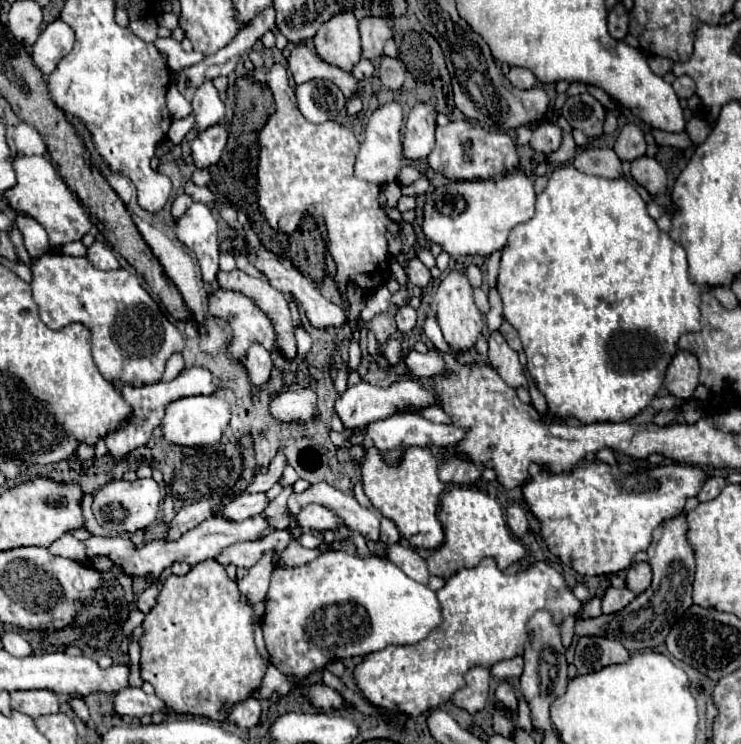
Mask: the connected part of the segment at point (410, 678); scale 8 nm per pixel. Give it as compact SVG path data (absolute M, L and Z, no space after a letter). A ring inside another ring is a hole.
M491 558L479 566L455 572L437 598L443 612L443 622L427 634L425 640L411 646L387 646L371 652L353 668L353 678L363 696L385 710L399 710L409 716L421 716L451 700L465 686L465 672L471 666L487 666L523 654L527 640L527 620L537 610L551 610L557 622L579 612L579 600L565 584L563 576L545 562L517 572L503 574Z

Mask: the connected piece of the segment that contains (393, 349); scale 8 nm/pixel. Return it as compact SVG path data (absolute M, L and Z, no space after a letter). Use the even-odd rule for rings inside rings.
M389 340L387 342L387 348L385 348L385 352L383 352L383 356L391 362L391 364L401 364L403 362L403 358L405 358L405 352L401 350L401 344L397 342L397 340Z

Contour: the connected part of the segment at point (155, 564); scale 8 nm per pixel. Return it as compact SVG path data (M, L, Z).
M213 516L213 518L201 522L199 526L191 528L189 532L185 532L175 542L163 538L163 540L151 540L151 542L143 544L141 548L137 548L129 538L121 538L121 536L91 536L83 544L85 544L85 550L87 550L87 558L97 558L97 556L109 558L117 568L121 568L131 578L143 578L147 574L159 576L173 562L187 562L187 564L195 566L199 562L215 558L215 554L219 554L219 550L223 550L223 548L227 548L227 546L231 546L235 542L255 540L267 526L269 526L269 522L263 516L253 516L253 518L245 520L245 522L229 522L225 518Z

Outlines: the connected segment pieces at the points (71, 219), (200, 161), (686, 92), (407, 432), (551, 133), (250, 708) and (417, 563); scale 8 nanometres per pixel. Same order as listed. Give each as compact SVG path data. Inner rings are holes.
M45 156L15 158L15 172L17 172L17 186L15 190L9 190L5 198L11 206L15 206L15 210L31 214L47 230L51 246L77 242L93 228L89 212L81 204L79 196L61 178L51 160L47 160Z
M211 126L193 140L193 160L199 168L207 168L221 158L221 152L227 144L227 130L223 126Z
M679 76L673 82L673 88L679 98L691 98L695 94L695 80L691 76Z
M403 412L367 426L369 442L381 452L397 446L455 446L469 430L453 424L433 424L421 414Z
M551 122L539 124L533 130L533 136L531 136L529 144L535 152L541 152L541 154L555 152L561 146L561 128L557 124L551 124Z
M249 698L247 702L235 704L231 710L229 720L235 722L239 728L253 728L259 722L261 716L261 704L257 698Z
M389 544L387 550L385 550L385 556L395 566L399 566L409 578L413 578L415 582L427 584L427 580L429 580L427 564L425 564L425 560L417 552L409 550L409 548L403 548L401 544Z

